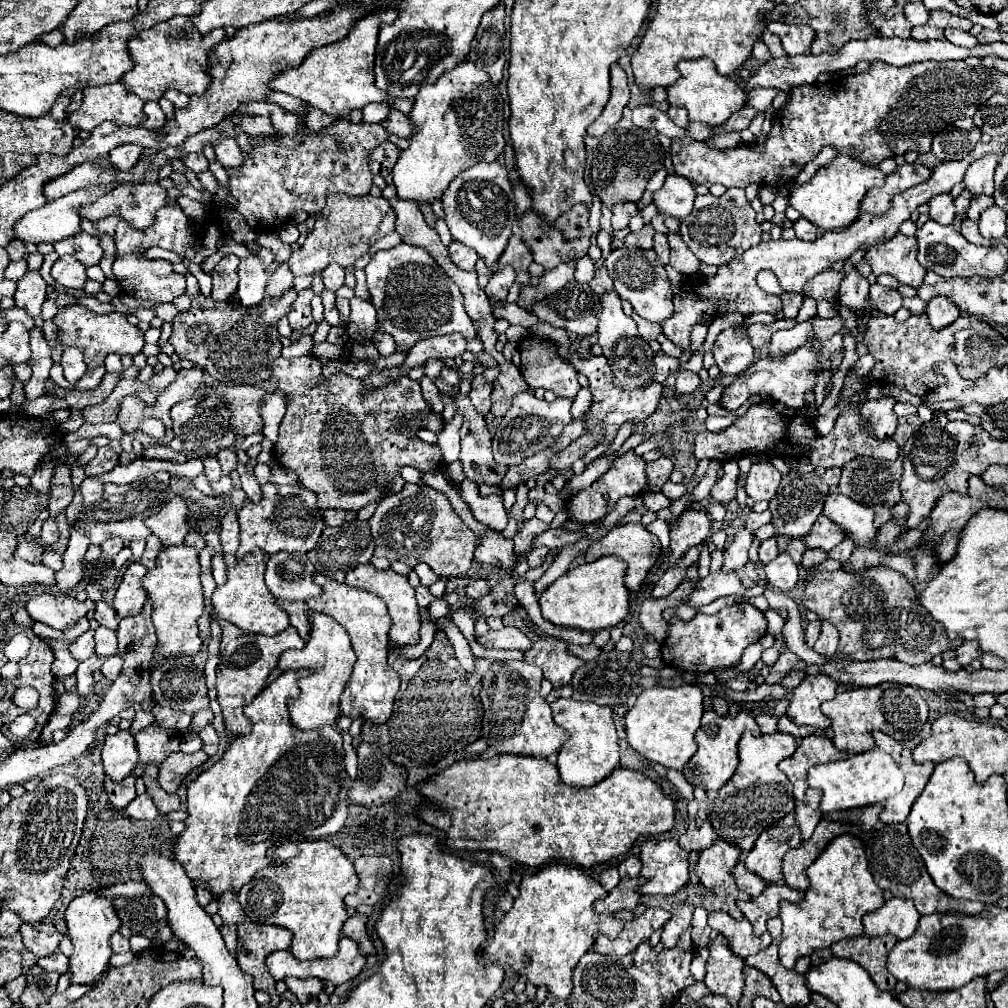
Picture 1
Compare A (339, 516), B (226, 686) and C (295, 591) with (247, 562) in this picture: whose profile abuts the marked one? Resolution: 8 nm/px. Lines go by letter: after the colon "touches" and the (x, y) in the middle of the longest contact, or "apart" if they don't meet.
A: apart
B: touches (251, 632)
C: touches (265, 582)

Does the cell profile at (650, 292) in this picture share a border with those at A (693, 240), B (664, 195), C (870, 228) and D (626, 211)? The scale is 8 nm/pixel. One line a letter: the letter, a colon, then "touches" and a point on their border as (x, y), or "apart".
A: apart
B: apart
C: touches (673, 309)
D: apart

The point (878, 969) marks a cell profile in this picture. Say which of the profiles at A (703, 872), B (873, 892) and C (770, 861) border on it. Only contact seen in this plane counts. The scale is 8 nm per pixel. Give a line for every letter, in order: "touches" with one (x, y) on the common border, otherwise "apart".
A: apart
B: touches (845, 938)
C: apart

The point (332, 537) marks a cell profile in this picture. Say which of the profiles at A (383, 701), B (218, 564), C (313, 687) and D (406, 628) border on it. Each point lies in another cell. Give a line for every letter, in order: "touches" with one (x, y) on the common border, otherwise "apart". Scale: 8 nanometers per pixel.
A: touches (329, 577)
B: apart
C: apart
D: touches (354, 567)

